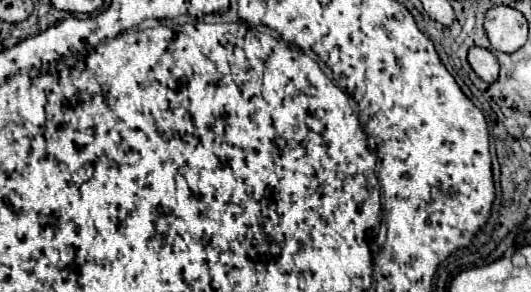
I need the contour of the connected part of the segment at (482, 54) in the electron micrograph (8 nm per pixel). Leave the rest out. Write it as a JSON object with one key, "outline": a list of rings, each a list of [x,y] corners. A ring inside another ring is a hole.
{"outline":[[[472,46],[468,50],[468,62],[472,70],[484,80],[484,82],[494,82],[498,76],[498,58],[488,50],[488,48],[478,48]]]}

